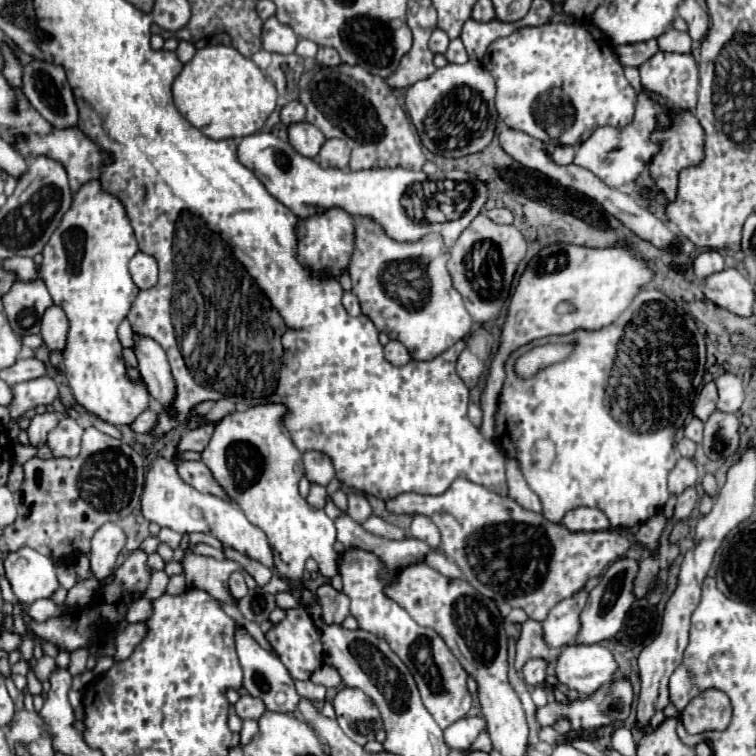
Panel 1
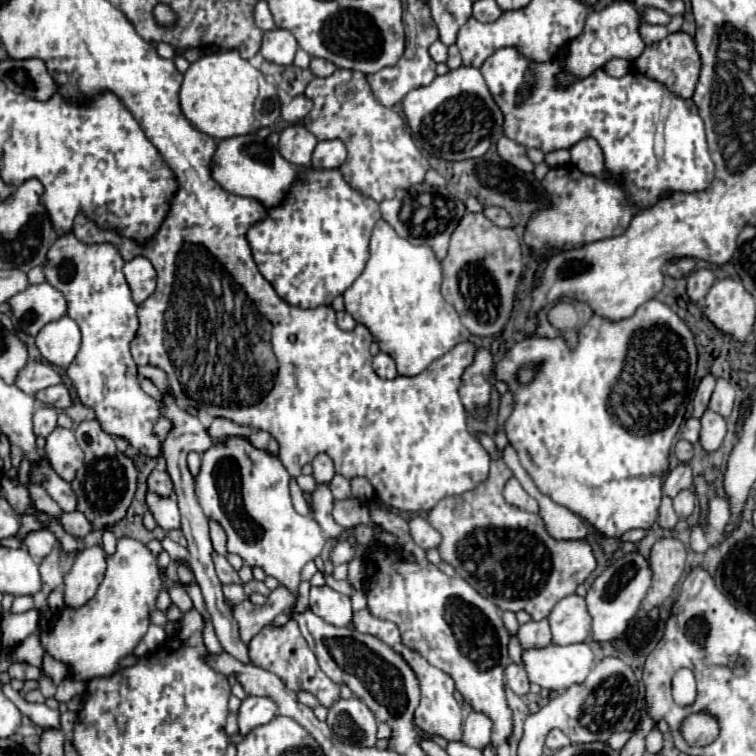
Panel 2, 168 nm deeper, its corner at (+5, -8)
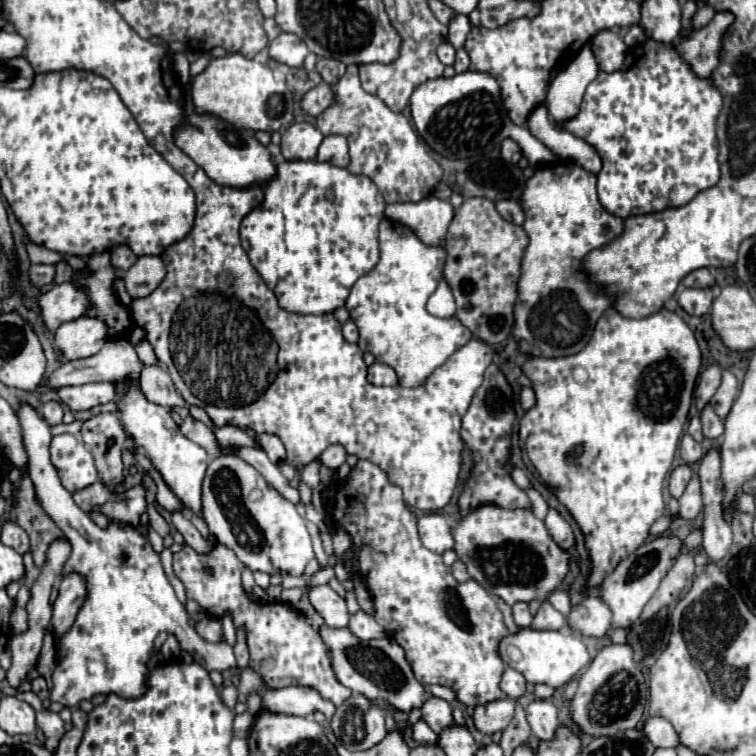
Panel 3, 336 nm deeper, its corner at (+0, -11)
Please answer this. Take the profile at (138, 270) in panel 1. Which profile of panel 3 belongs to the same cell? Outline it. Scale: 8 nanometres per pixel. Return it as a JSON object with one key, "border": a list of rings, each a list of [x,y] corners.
{"border":[[[139,257],[135,265],[125,273],[125,287],[133,299],[147,297],[165,277],[165,265],[161,257]]]}

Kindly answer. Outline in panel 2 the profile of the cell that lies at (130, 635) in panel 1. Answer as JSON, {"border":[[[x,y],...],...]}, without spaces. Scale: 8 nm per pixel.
{"border":[[[150,626],[148,632],[144,634],[144,638],[134,648],[134,656],[138,656],[138,658],[148,656],[156,648],[160,648],[164,644],[164,640],[166,640],[166,630],[162,626]]]}

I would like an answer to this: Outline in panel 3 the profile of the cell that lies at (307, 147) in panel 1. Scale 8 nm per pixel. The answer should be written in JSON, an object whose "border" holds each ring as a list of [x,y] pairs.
{"border":[[[309,121],[293,123],[281,135],[281,153],[289,161],[315,159],[321,141],[323,141],[323,135],[313,123]]]}

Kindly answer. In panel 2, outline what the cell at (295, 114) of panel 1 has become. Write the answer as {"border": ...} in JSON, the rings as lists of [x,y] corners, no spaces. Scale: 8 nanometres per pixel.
{"border":[[[296,96],[288,106],[282,106],[282,118],[290,124],[302,122],[304,116],[310,112],[310,108],[312,108],[312,102],[306,96]]]}

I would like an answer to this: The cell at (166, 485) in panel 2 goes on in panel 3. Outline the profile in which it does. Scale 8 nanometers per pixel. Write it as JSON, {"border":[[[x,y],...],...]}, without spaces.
{"border":[[[97,481],[73,493],[73,501],[85,513],[103,511],[109,519],[139,525],[141,513],[145,511],[145,489],[137,485],[125,491],[111,491],[103,481]]]}

